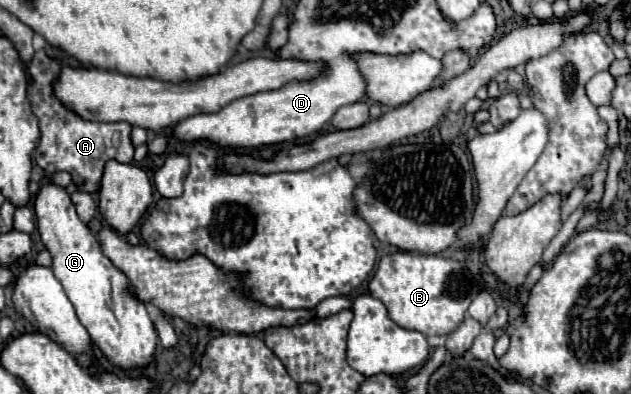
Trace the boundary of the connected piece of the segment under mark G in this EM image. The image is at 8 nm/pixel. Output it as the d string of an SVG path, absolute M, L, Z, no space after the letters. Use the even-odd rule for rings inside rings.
M53 183L43 185L35 197L33 209L41 241L53 257L51 269L57 281L65 287L67 297L77 309L79 321L89 331L105 359L119 369L141 369L153 363L159 341L153 321L145 311L145 305L129 293L127 277L113 267L113 263L103 255L97 237L77 217L67 191Z

